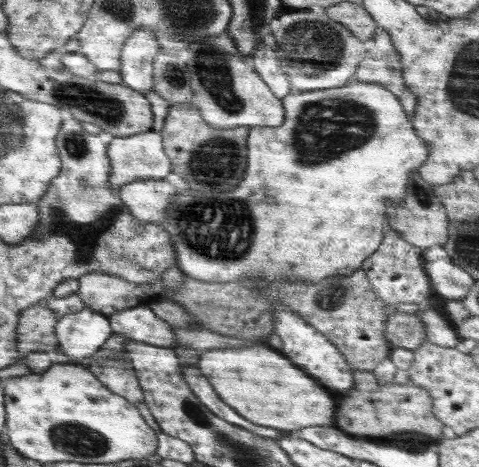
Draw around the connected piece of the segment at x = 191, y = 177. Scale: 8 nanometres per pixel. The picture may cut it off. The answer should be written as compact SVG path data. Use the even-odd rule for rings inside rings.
M178 103L169 107L169 115L159 133L163 138L164 152L172 163L171 172L179 174L188 188L192 190L212 190L212 192L228 192L234 190L234 186L242 181L247 167L247 138L250 130L248 127L240 126L237 129L222 129L209 126L202 119L198 107L191 103Z

